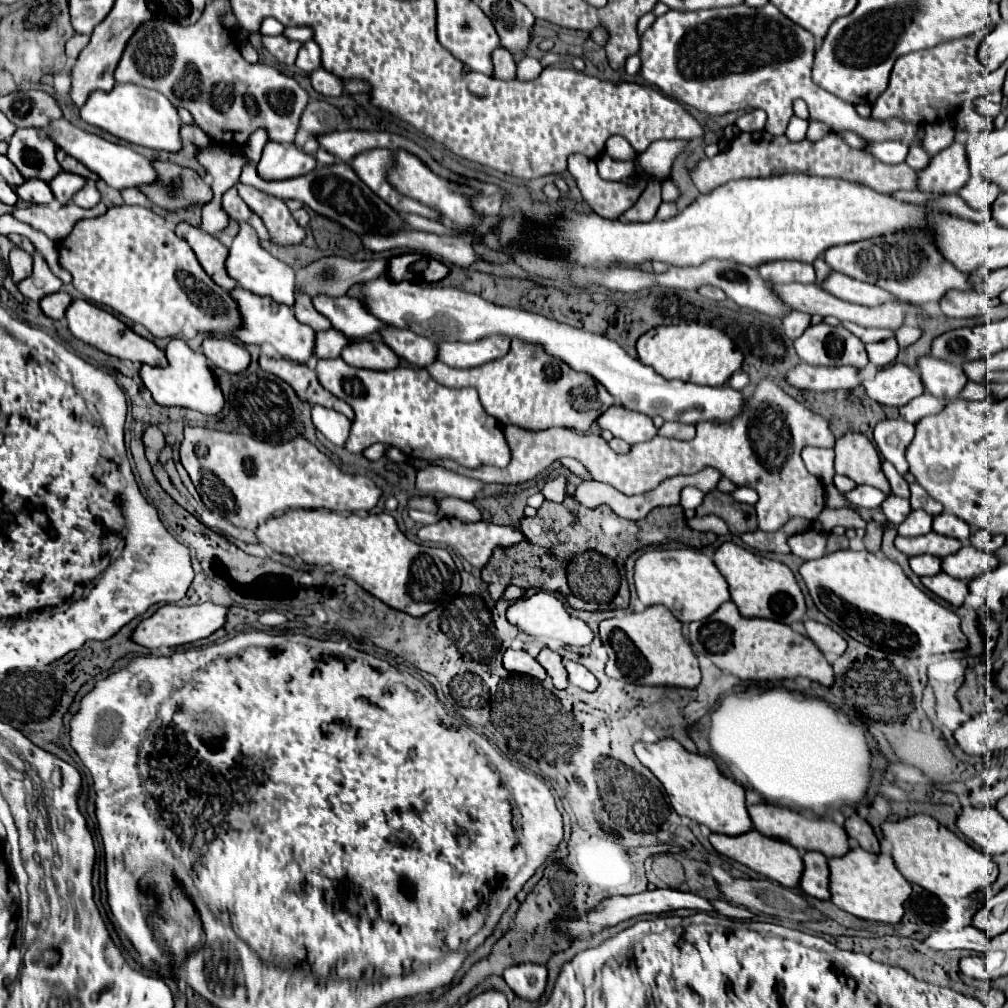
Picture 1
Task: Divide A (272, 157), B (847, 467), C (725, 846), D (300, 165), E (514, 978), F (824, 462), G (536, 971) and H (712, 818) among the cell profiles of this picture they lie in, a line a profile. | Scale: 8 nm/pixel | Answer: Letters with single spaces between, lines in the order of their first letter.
A D
B
C
E G
F
H

